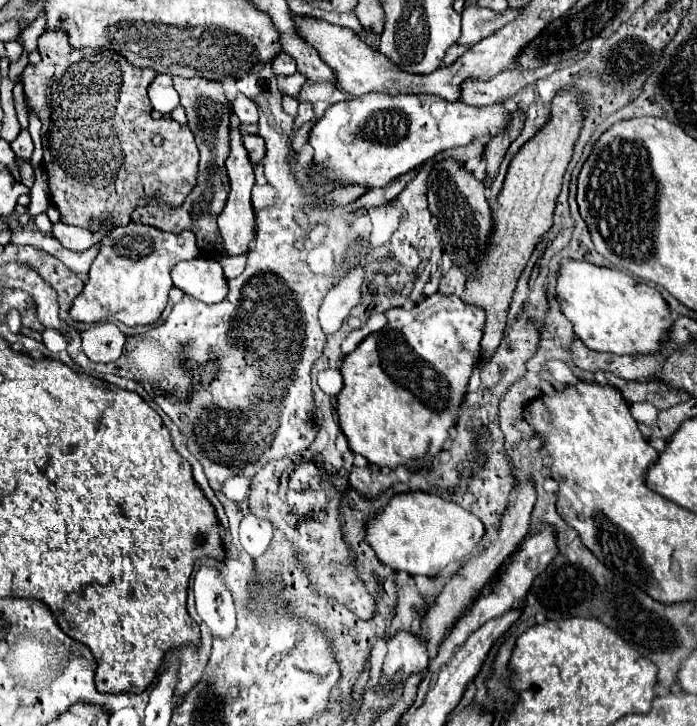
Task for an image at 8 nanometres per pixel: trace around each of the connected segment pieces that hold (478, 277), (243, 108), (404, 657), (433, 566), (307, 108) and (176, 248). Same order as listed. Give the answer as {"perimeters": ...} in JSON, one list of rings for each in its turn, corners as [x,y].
{"perimeters":[[[[562,90],[552,98],[548,124],[544,124],[544,128],[540,128],[540,132],[532,136],[532,140],[526,142],[510,162],[504,186],[496,196],[496,206],[492,206],[492,232],[488,236],[488,246],[480,258],[472,262],[476,272],[472,274],[468,266],[452,266],[440,278],[438,292],[456,294],[466,304],[480,306],[486,312],[478,362],[488,362],[496,352],[496,346],[500,346],[516,282],[540,236],[554,224],[552,216],[556,198],[562,186],[562,176],[572,158],[574,142],[578,140],[584,122],[584,112],[586,98],[580,92]]],[[[244,94],[236,96],[236,100],[232,102],[232,110],[240,118],[240,122],[254,124],[258,120],[258,108],[256,108],[256,104],[252,104],[252,100],[248,100]]],[[[396,632],[388,638],[388,654],[384,658],[382,684],[404,680],[428,666],[426,644],[412,632]]],[[[402,492],[402,494],[394,494],[390,498],[390,502],[382,508],[382,512],[376,512],[374,516],[368,516],[366,524],[364,524],[364,532],[366,532],[366,542],[374,548],[376,558],[390,566],[392,570],[404,570],[410,576],[438,576],[448,564],[460,562],[466,554],[470,554],[478,542],[484,536],[484,526],[482,522],[468,510],[464,510],[462,506],[444,500],[436,494],[428,494],[428,492]]],[[[302,102],[302,104],[300,104],[300,110],[298,110],[298,116],[296,116],[298,124],[294,126],[294,132],[296,132],[302,124],[310,122],[312,118],[314,118],[314,110],[312,110],[312,106],[310,106],[310,104],[306,104],[306,102]]],[[[128,224],[114,228],[112,234],[106,236],[106,240],[100,246],[100,254],[92,262],[90,268],[90,278],[82,290],[82,294],[74,300],[70,308],[70,316],[78,322],[122,322],[126,326],[146,326],[154,324],[162,310],[168,304],[168,290],[172,286],[170,280],[170,270],[174,268],[176,262],[180,260],[192,260],[200,254],[196,246],[196,236],[188,230],[180,234],[170,234],[152,226],[144,224]]]]}

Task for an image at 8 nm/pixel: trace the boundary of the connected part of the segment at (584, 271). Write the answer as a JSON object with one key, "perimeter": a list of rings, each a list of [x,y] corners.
{"perimeter":[[[562,260],[556,282],[560,312],[572,322],[574,334],[590,348],[612,354],[650,354],[660,348],[662,334],[672,316],[662,294],[636,282],[622,270],[612,270],[580,260]]]}

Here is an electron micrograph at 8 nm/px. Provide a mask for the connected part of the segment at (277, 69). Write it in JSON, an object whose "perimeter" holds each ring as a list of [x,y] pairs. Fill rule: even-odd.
{"perimeter":[[[282,52],[280,56],[276,56],[272,60],[272,70],[274,70],[276,76],[280,76],[280,74],[294,74],[296,72],[296,62],[292,60],[292,56]]]}

